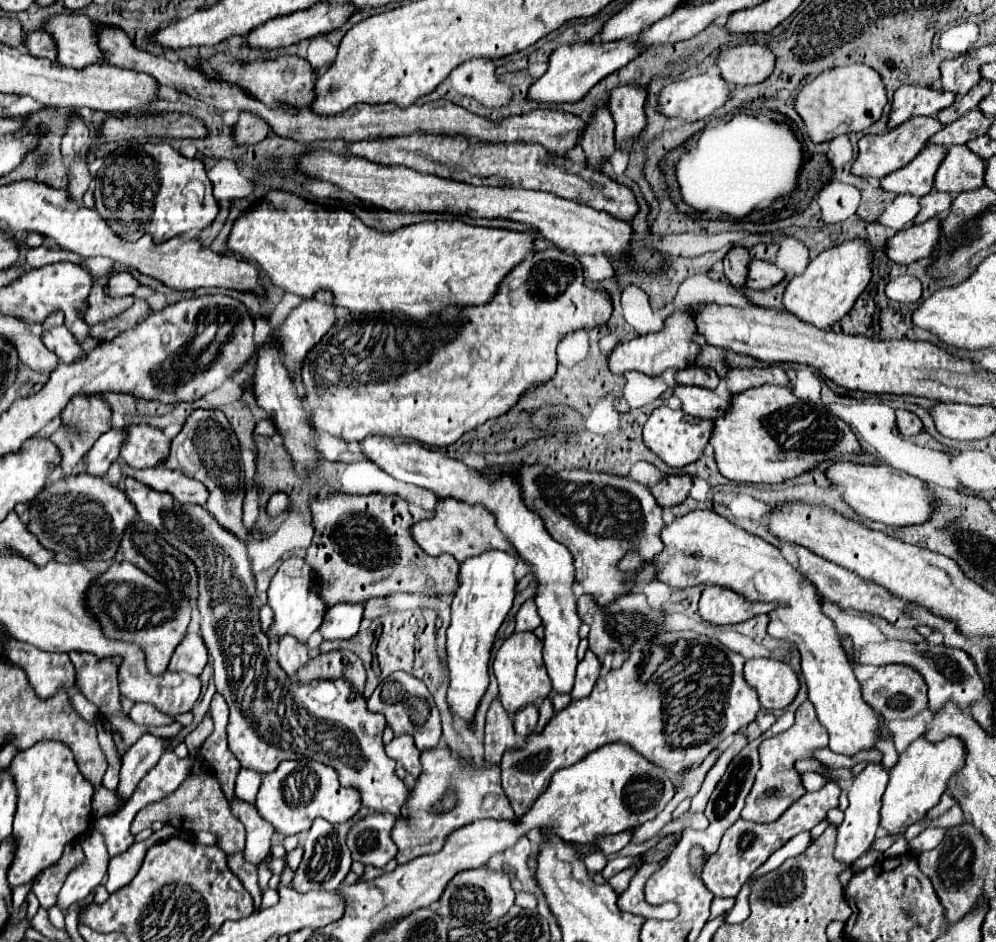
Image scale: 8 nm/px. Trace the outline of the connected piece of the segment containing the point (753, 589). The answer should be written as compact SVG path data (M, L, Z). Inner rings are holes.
M692 511L684 517L674 519L670 525L662 529L662 541L664 541L664 551L656 557L658 561L658 581L670 583L676 589L706 583L706 585L720 585L726 589L732 589L736 593L742 593L750 601L778 601L782 603L774 611L768 613L768 633L774 639L784 639L790 641L798 651L800 651L800 665L802 665L802 675L808 687L808 699L816 707L818 721L826 727L830 735L830 749L842 755L854 755L860 749L874 747L876 739L876 729L878 729L878 719L874 715L874 709L862 699L862 689L860 683L854 677L854 671L848 663L848 657L840 645L840 637L834 629L832 619L822 611L822 597L818 595L818 589L814 583L810 583L792 563L784 559L778 547L770 545L768 541L750 535L748 531L732 525L726 521L722 515L714 511Z

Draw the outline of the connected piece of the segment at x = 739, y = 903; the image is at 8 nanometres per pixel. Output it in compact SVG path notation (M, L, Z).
M748 879L748 883L742 887L742 891L736 895L736 905L726 913L726 923L740 923L744 921L748 915L750 915L750 909L748 909L748 895L752 891L752 883L756 879Z

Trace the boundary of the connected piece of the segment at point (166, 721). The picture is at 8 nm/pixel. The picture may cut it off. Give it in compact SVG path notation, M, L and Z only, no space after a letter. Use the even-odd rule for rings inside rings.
M136 703L132 707L132 711L128 713L128 717L138 723L138 725L154 725L154 727L160 727L160 725L170 725L174 719L170 715L162 715L156 707L150 707L146 703Z

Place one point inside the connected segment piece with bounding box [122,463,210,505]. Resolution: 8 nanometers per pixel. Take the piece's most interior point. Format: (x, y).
(186, 490)

